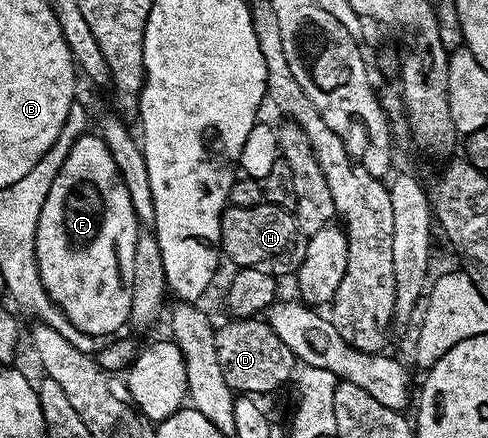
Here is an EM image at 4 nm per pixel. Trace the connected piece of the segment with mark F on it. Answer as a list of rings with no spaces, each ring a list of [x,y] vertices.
[[[96,133],[79,136],[75,145],[71,145],[71,153],[67,153],[67,161],[63,161],[63,169],[59,169],[59,177],[55,177],[55,182],[51,184],[47,201],[43,201],[43,213],[39,213],[35,237],[35,253],[43,289],[47,289],[51,301],[69,318],[71,325],[83,333],[94,337],[116,336],[116,331],[128,324],[138,230],[137,214],[135,209],[131,209],[131,197],[115,165],[115,157],[111,157],[111,149],[107,149]]]

